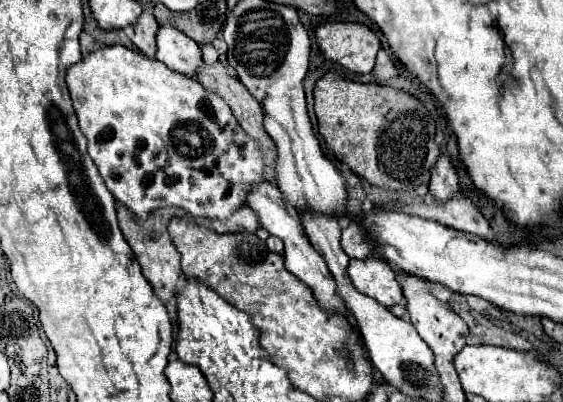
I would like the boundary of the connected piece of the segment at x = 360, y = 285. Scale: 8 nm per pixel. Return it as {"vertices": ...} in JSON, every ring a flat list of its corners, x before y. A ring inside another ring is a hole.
{"vertices":[[368,256,366,260,350,260,346,270,352,286,382,306,394,306,402,302,402,288,396,282,394,268,380,258]]}

